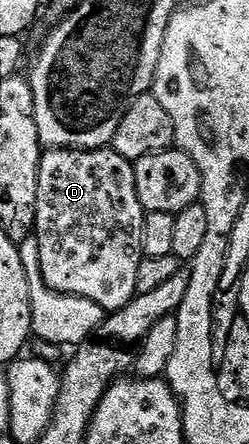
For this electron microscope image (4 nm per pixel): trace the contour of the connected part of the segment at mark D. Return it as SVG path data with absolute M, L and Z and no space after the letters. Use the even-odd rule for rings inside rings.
M110 146L93 147L84 149L81 147L53 147L44 150L41 157L41 165L37 173L37 213L35 214L34 239L40 247L41 276L47 289L59 294L76 295L79 298L95 302L106 313L121 309L129 305L136 297L137 269L141 269L141 261L145 258L143 254L143 221L145 212L141 201L137 197L137 181L135 180L135 165L132 160L121 157Z

